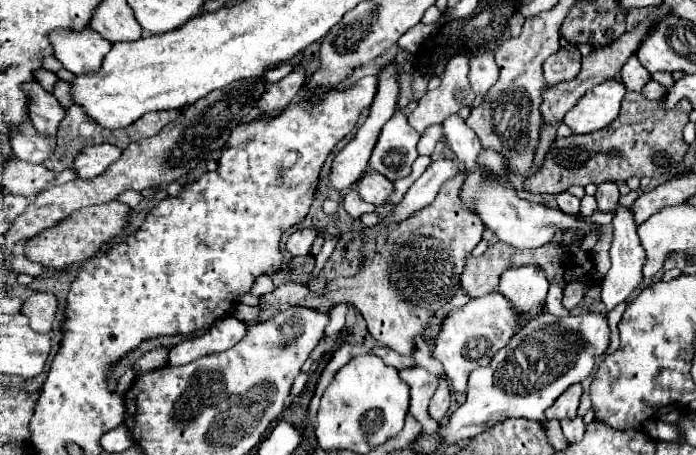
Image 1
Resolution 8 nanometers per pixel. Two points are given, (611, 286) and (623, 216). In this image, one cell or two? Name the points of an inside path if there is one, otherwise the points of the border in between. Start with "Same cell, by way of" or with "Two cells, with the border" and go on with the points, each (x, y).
Same cell, by way of (616, 256)

